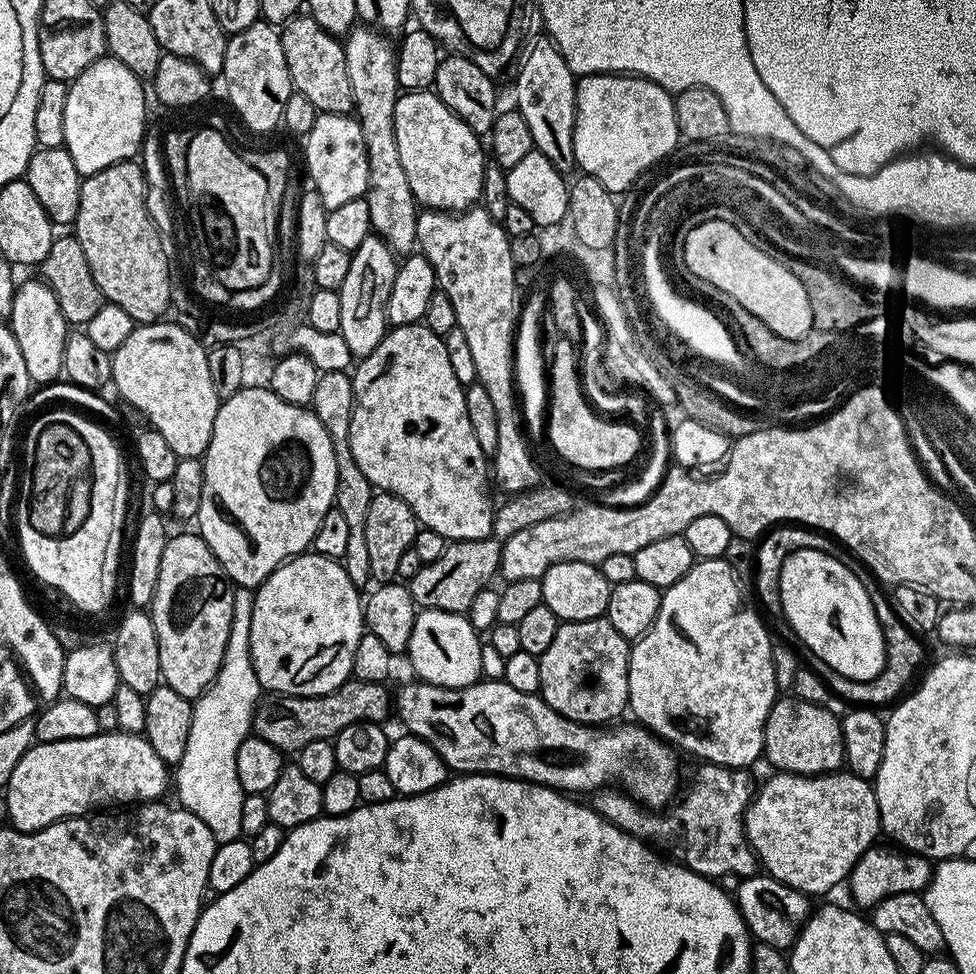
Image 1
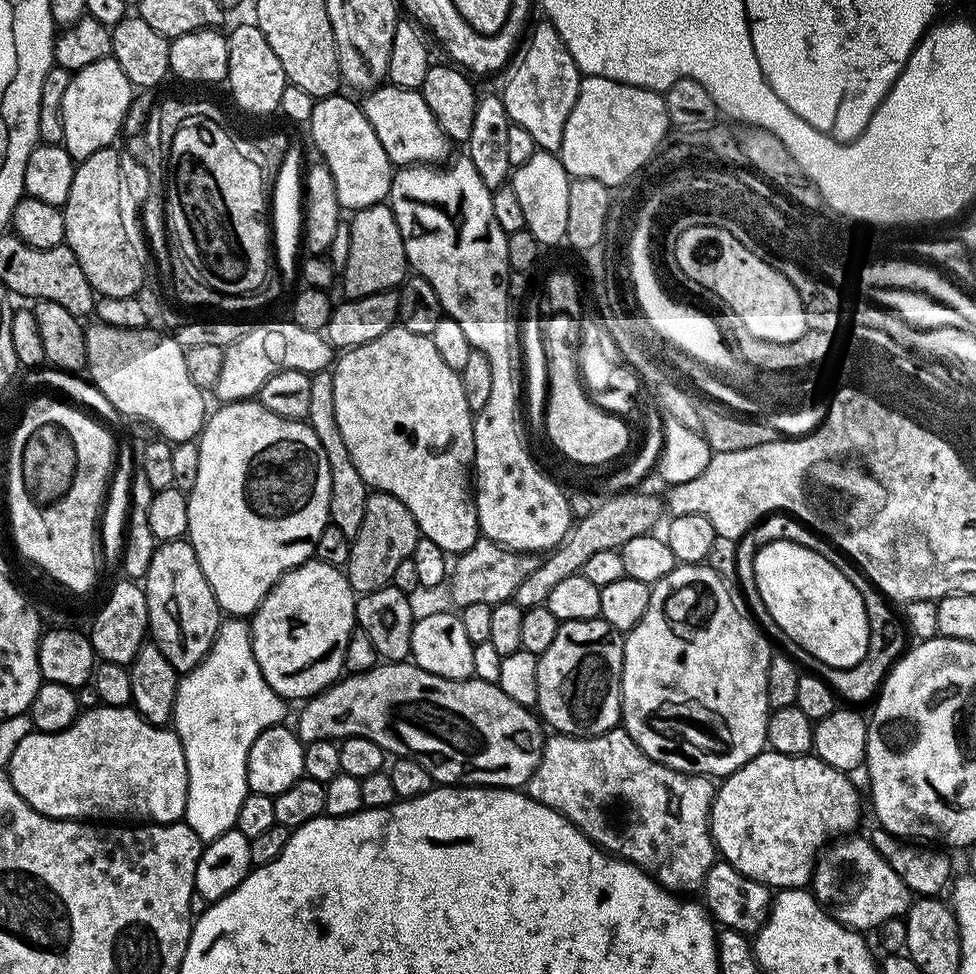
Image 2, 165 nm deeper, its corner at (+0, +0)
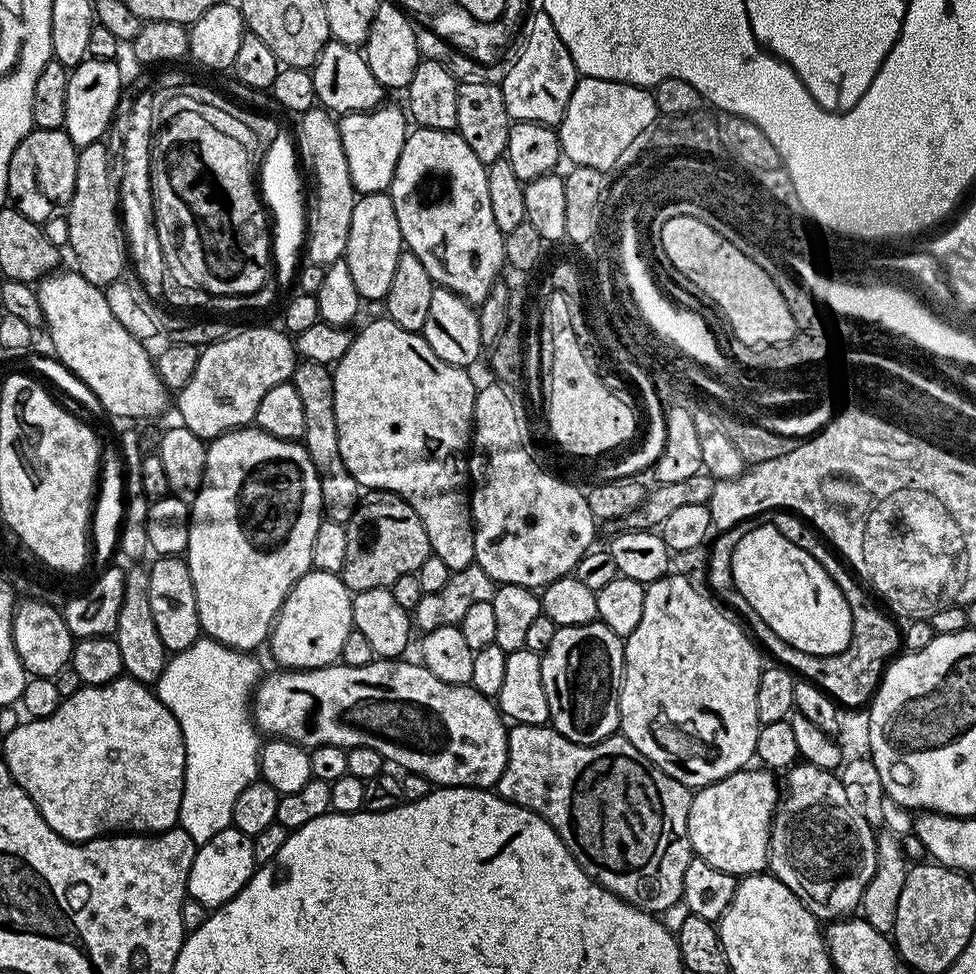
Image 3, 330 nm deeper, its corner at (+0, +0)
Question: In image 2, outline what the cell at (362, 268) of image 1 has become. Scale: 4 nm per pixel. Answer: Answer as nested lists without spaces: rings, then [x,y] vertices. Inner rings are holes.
[[[387,203],[366,206],[351,213],[348,224],[350,230],[350,254],[342,269],[343,295],[348,298],[369,296],[375,292],[395,289],[405,279],[404,239],[398,230],[391,207]]]

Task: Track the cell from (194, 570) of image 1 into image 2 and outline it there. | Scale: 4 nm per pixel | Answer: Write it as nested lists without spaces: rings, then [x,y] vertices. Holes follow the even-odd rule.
[[[187,539],[157,543],[142,587],[146,606],[149,607],[151,643],[162,650],[162,654],[166,654],[166,662],[174,666],[176,673],[194,670],[212,649],[222,619],[214,590],[210,590],[210,582],[206,582],[206,574],[202,574],[202,566],[198,566],[198,554],[194,554],[194,546]]]

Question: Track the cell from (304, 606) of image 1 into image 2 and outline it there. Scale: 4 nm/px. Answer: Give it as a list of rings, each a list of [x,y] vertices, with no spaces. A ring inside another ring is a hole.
[[[315,558],[284,573],[266,594],[260,609],[250,620],[252,649],[254,658],[262,670],[262,678],[266,678],[266,682],[279,696],[283,696],[285,701],[307,701],[319,692],[325,692],[341,679],[344,672],[346,642],[352,629],[357,627],[357,599],[357,593],[353,592],[347,575],[341,569],[326,566],[326,562]]]

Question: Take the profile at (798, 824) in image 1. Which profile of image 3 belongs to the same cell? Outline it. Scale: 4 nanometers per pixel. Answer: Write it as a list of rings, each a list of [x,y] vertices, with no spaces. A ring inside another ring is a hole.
[[[752,766],[747,770],[732,772],[721,780],[715,780],[713,784],[706,784],[702,788],[695,789],[692,805],[688,811],[688,837],[692,843],[693,853],[699,859],[737,878],[755,876],[768,868],[770,831],[768,791],[772,788],[772,776],[771,771],[760,766]]]

